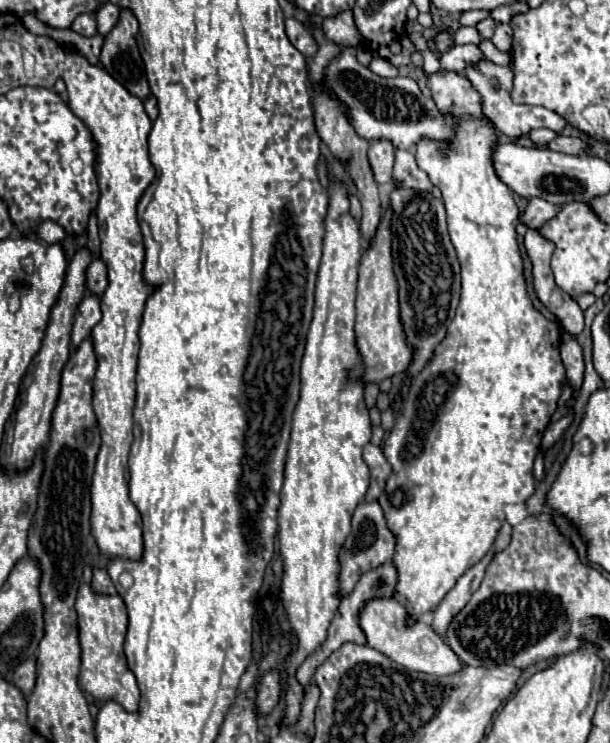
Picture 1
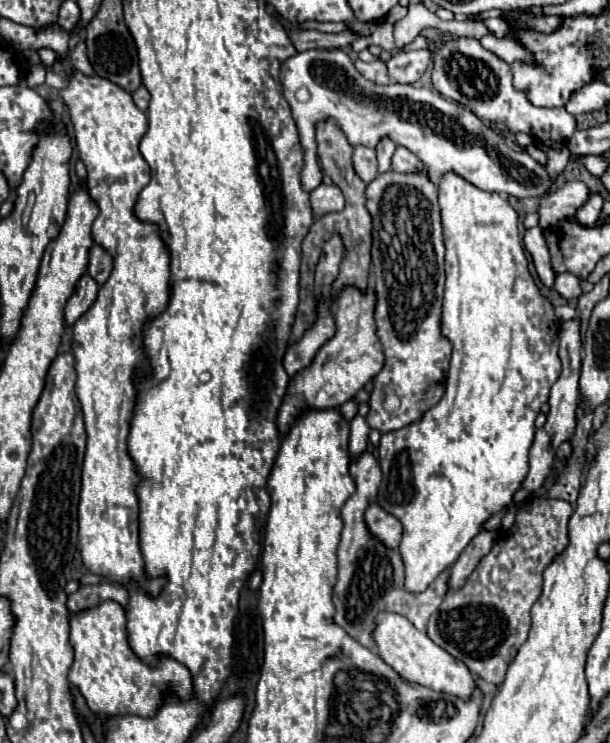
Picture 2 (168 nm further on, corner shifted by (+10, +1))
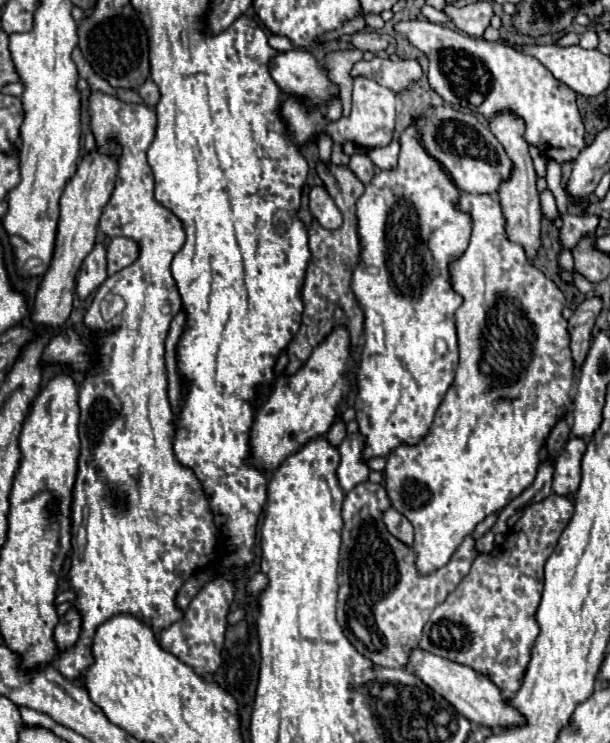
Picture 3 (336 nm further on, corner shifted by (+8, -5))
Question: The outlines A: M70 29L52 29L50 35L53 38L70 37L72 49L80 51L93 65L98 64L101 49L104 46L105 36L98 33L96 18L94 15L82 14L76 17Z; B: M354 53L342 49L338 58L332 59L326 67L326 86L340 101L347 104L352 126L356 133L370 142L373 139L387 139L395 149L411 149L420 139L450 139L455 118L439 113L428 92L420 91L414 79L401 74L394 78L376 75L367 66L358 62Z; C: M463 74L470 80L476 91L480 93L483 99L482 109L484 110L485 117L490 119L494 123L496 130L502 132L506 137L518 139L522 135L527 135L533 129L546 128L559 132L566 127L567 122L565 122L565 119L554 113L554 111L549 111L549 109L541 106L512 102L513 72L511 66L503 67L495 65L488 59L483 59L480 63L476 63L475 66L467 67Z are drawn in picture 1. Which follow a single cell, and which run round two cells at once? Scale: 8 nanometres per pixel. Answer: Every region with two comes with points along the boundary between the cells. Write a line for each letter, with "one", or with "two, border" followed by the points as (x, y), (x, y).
A: two, border (70, 29), (84, 36), (98, 34)
B: one
C: one

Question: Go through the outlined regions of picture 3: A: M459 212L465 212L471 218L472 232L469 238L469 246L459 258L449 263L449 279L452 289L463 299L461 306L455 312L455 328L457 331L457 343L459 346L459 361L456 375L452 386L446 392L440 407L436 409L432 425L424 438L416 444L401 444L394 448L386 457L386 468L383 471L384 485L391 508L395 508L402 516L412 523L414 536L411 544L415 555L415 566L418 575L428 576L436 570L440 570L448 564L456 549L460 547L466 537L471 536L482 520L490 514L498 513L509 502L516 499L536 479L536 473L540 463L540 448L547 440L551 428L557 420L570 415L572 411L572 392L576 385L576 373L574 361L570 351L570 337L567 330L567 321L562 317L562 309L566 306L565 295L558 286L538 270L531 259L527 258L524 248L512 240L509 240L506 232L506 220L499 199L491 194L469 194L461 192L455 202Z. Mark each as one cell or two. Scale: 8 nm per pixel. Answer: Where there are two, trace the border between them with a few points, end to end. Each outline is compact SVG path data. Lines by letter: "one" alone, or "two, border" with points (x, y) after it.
A: one

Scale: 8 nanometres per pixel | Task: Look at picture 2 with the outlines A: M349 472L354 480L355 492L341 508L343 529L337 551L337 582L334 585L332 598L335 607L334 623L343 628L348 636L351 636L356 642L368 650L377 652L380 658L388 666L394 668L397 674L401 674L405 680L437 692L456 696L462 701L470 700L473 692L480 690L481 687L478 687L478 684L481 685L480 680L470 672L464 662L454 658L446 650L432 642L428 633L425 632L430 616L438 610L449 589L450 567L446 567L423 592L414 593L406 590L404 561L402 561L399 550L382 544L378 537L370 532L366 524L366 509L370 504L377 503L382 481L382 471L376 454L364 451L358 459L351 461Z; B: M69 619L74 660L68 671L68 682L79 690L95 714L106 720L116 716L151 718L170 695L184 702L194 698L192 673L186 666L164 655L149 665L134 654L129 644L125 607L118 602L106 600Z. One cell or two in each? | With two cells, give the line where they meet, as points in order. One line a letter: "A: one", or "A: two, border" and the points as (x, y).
A: two, border (424, 631), (418, 629), (401, 613), (382, 611), (375, 618), (373, 629), (376, 651)
B: one

